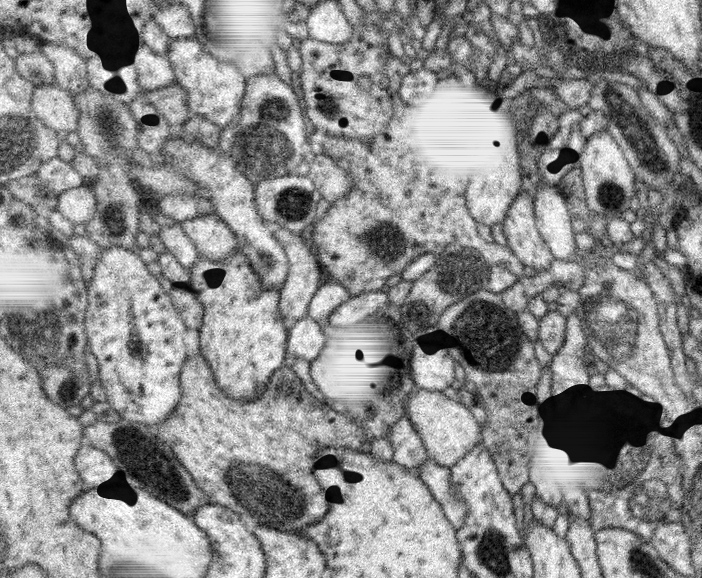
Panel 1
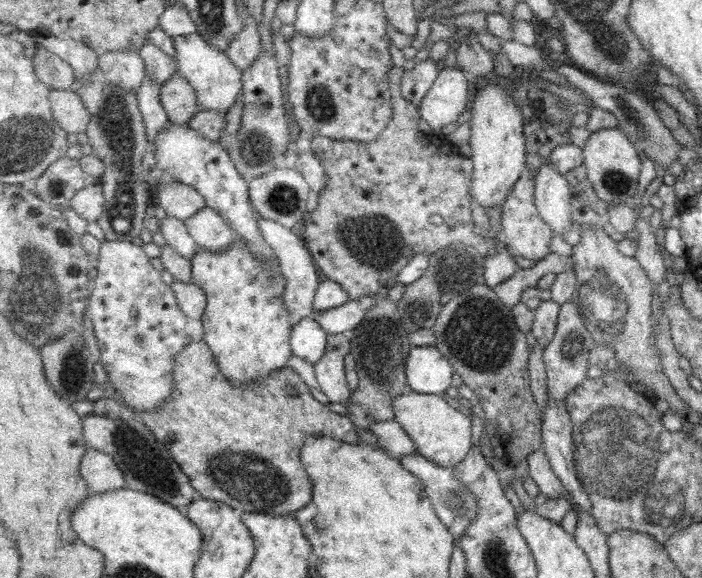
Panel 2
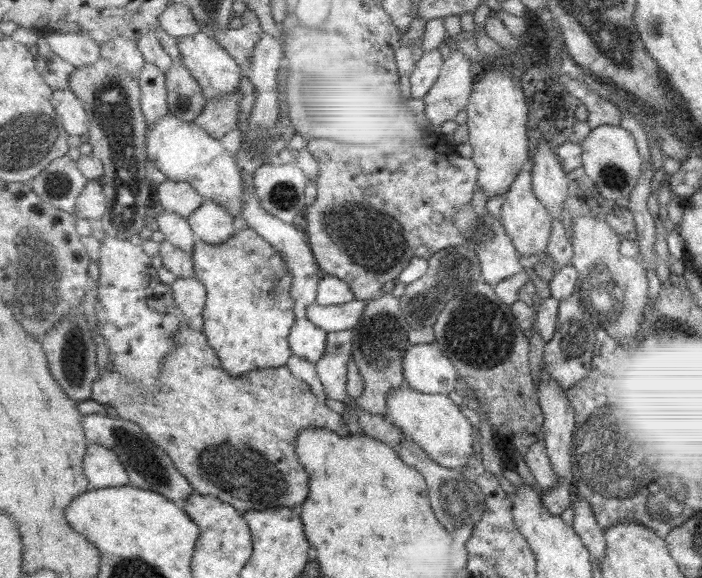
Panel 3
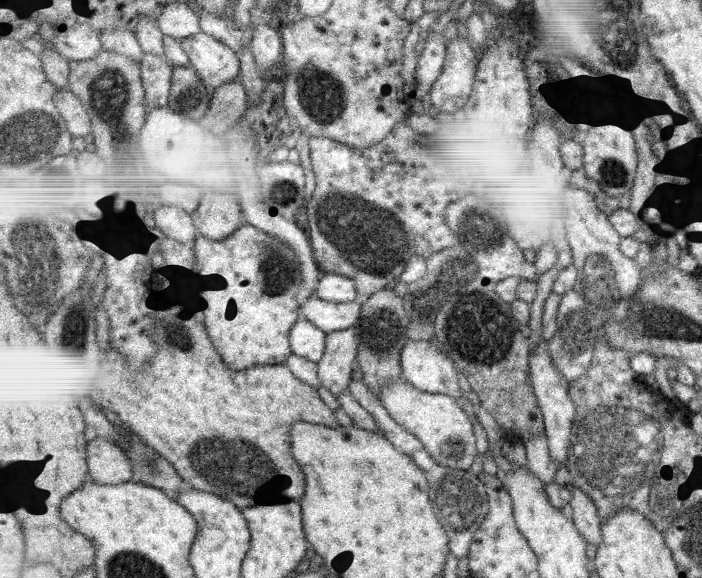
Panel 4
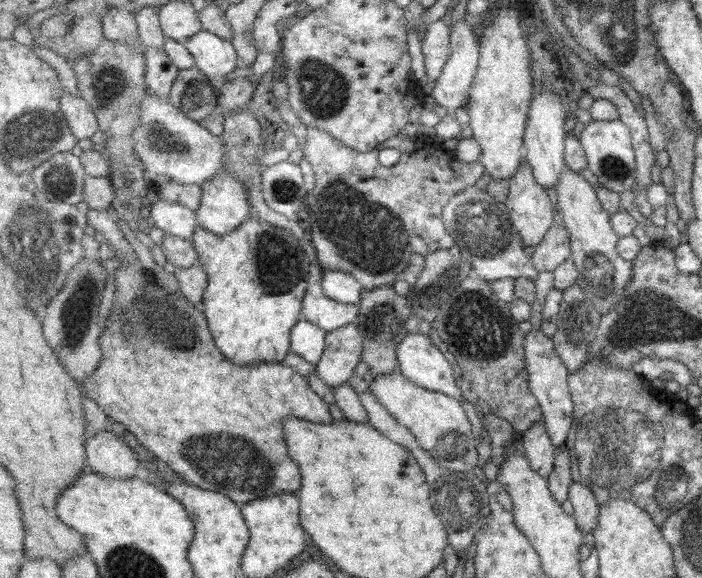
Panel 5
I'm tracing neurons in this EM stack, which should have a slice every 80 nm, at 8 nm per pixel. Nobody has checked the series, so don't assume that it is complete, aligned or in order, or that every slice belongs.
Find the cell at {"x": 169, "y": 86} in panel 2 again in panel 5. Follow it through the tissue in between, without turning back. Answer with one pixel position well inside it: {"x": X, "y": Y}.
{"x": 195, "y": 93}

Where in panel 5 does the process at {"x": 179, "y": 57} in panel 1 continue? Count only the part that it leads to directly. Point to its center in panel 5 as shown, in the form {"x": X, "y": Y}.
{"x": 216, "y": 57}

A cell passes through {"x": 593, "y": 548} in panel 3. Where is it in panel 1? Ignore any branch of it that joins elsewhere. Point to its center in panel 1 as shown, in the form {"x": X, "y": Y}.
{"x": 583, "y": 543}

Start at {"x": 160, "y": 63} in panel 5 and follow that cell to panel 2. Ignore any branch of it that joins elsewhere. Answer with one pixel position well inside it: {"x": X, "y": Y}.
{"x": 150, "y": 95}

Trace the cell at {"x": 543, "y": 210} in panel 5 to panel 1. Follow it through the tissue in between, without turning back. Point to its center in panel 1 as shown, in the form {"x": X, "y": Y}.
{"x": 524, "y": 239}

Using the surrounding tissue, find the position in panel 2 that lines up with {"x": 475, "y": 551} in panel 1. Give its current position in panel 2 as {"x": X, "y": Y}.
{"x": 472, "y": 551}

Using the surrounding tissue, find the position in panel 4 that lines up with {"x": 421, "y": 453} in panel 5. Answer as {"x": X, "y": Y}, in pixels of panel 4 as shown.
{"x": 421, "y": 453}

